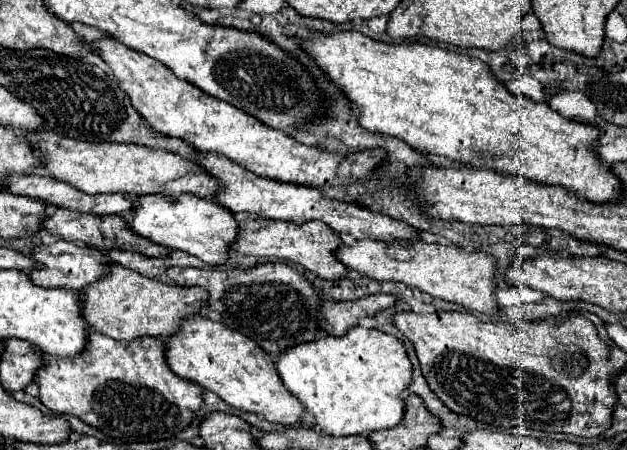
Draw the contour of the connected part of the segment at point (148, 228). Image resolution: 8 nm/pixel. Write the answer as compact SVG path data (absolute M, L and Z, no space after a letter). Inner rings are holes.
M161 194L141 196L137 198L137 208L127 218L127 224L137 234L143 234L171 250L189 252L209 266L219 266L229 260L231 244L237 240L239 232L239 222L229 208L193 194L183 194L179 202Z

